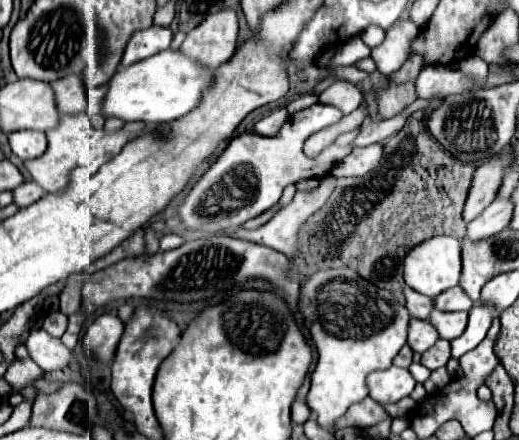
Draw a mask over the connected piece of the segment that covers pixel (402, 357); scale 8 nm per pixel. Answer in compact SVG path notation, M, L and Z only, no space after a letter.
M408 344L402 346L402 350L396 354L394 358L394 364L400 366L400 368L408 368L412 364L412 348Z

